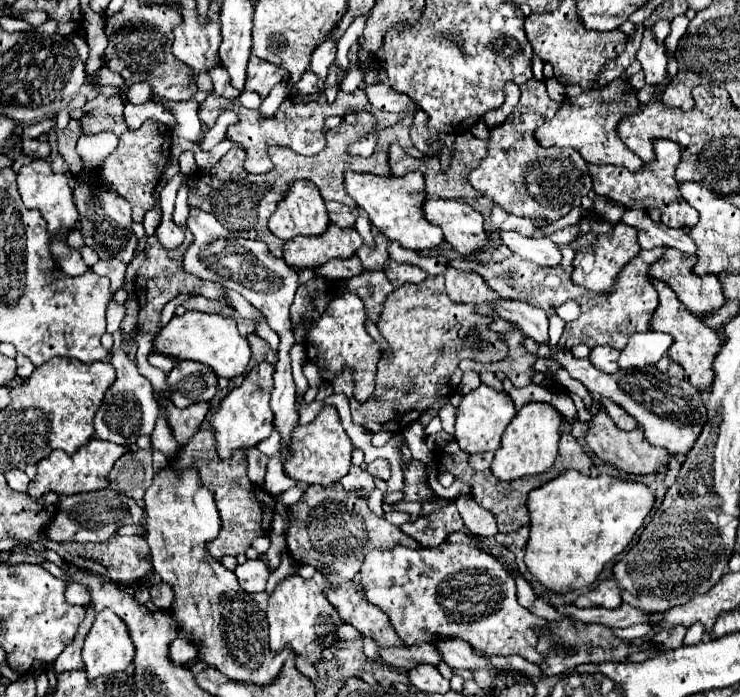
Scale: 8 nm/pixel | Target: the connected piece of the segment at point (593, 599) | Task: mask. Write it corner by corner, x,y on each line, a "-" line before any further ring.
603,580
599,582
593,590
589,590
587,594
581,594
575,604
579,608
591,608
591,606
603,606
603,608
617,608
621,606
621,592
617,588
617,582
611,580

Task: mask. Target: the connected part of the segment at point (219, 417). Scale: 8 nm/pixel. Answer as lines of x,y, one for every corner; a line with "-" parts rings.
267,360
259,362
259,366
255,366
245,376
243,384
233,388
223,398
219,408
211,414
211,426
215,430
215,448
217,448
219,458
227,458
237,448
247,450
251,446
257,446
261,440
269,438
269,434
273,430
273,420
275,420
275,416
271,412
271,406
269,406
271,388
273,388
271,372
273,372
273,366

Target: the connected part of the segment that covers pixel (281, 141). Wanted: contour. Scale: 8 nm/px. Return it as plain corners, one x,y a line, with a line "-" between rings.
359,88
355,92
351,92
351,94
339,92
333,104
327,102
327,98
325,98
323,92
309,94
309,96
289,96
279,106
277,114
275,116
269,116
269,118
263,116
261,112
257,112
257,110
243,108
237,100
217,98
217,104
215,106
217,106
217,110
225,110
227,108
227,110
235,110
237,112
239,120
237,120
237,124
233,124
233,126
227,128
225,138
231,140
231,142
235,142
235,144
239,144
245,150
245,154
247,154
247,158
245,158
245,170
251,172
251,174
265,174
265,172
271,170
271,160
267,156
267,150
271,146
285,146
285,148
291,148
293,152
303,154
303,156
313,156
313,154
321,152
325,148
325,136
323,136
321,130
323,130
325,118
329,118
329,116
345,116
349,112
361,112
363,110
363,112
369,112
369,114
377,116
375,118
377,120
377,128
383,130
383,128
391,126
393,122
399,122
399,120
403,120
407,116
415,116
415,112
417,112
415,108
405,108
399,114
395,114
395,112
383,112
383,110
375,112
375,108
369,104
365,92
359,90

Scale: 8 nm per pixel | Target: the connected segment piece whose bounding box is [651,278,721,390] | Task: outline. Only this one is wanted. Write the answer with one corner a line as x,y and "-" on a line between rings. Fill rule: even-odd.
651,278
651,284
655,286
657,294
659,294
659,306
651,318
651,330
659,330
659,332
667,332
673,336
673,344
669,348
669,358
673,362
677,362
679,366
683,366
685,370
685,378
689,380
691,386
695,386
697,390
709,390
711,388
711,380
713,380
713,360
717,356
717,350
721,348
721,338
717,332
713,332
711,328
707,328
699,316
695,316
693,312
687,312
687,308
683,308
683,304
679,302
679,298
675,296
675,292
657,278

